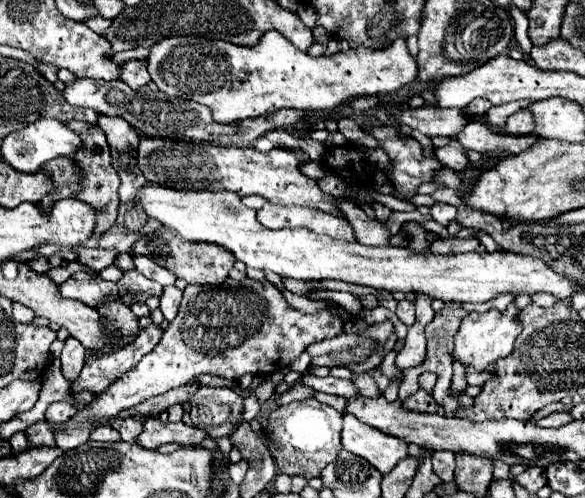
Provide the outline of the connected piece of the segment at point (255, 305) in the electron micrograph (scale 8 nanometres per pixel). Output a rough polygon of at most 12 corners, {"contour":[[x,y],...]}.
{"contour":[[270,281],[188,285],[176,319],[90,409],[52,403],[62,451],[198,375],[286,369],[340,317]]}

